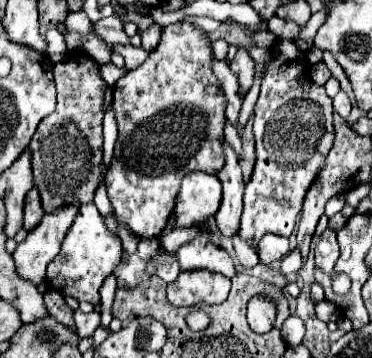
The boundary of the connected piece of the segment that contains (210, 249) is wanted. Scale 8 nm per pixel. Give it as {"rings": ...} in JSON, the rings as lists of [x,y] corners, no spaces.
{"rings":[[[206,221],[198,223],[198,229],[202,231],[202,235],[194,237],[176,251],[180,269],[208,269],[232,279],[236,275],[236,269],[230,255],[210,241],[210,227]]]}

